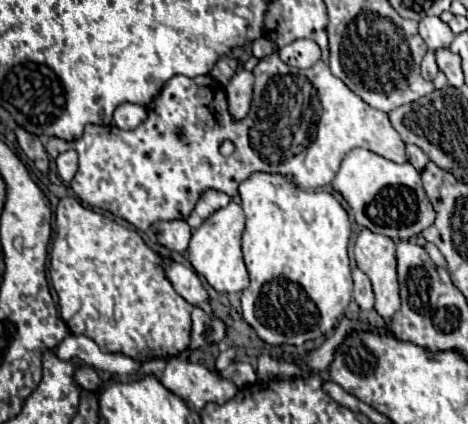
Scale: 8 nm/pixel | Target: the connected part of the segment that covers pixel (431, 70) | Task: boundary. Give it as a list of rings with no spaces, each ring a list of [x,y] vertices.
[[[428,52],[428,54],[424,56],[420,68],[422,68],[422,76],[424,76],[426,80],[434,80],[434,78],[436,78],[438,66],[436,66],[436,62],[434,62],[434,52]]]

